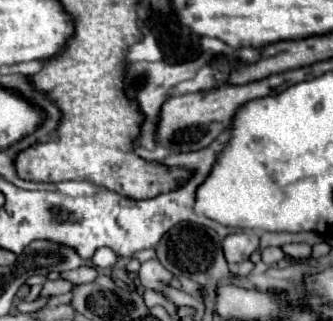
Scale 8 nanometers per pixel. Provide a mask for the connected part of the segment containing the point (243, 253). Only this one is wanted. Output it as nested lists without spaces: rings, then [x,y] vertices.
[[[240,231],[240,233],[232,233],[222,241],[222,249],[224,249],[224,257],[230,265],[234,263],[242,263],[246,261],[256,249],[258,249],[258,235],[252,231]]]

